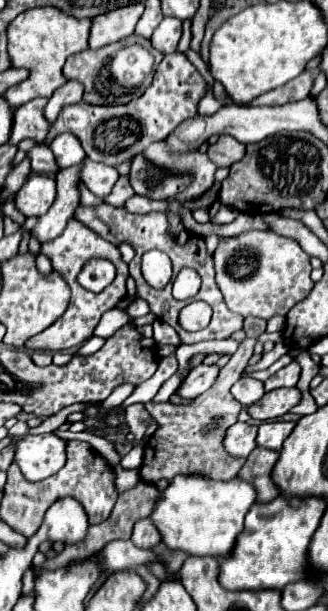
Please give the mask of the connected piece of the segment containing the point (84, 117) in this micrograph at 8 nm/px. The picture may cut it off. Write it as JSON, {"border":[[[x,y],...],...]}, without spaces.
{"border":[[[174,52],[164,56],[158,64],[152,86],[140,98],[124,106],[92,106],[86,102],[66,106],[52,124],[46,142],[50,142],[56,134],[72,132],[80,138],[90,160],[118,166],[122,162],[130,162],[136,154],[142,154],[150,144],[164,140],[182,120],[196,116],[198,102],[208,94],[208,90],[210,86],[196,66],[182,52]]]}

